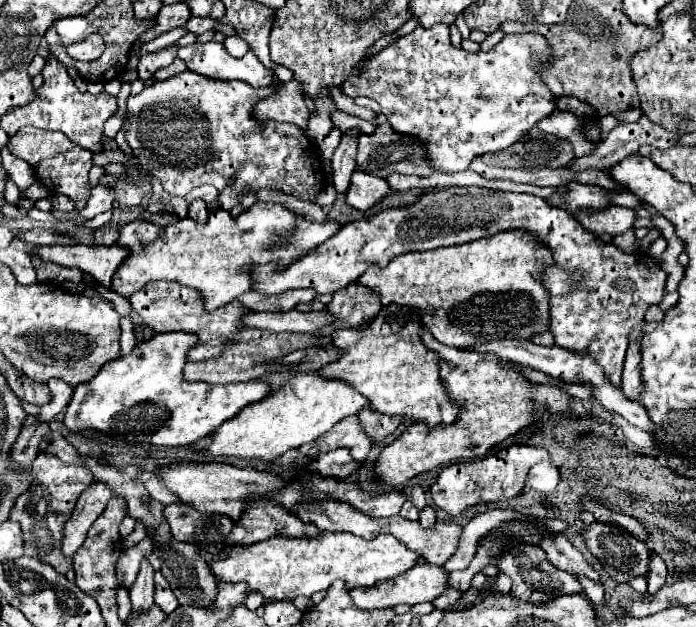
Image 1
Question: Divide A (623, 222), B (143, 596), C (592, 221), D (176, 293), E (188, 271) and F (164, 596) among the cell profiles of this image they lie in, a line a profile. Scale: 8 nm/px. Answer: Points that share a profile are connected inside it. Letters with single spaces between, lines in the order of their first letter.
A C
B
D
E
F

